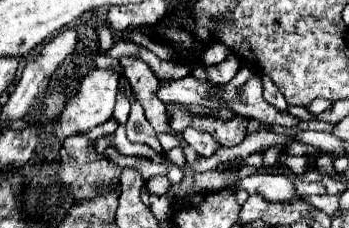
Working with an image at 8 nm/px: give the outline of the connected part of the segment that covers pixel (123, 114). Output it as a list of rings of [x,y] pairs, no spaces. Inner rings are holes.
[[[119,94],[117,96],[117,104],[115,104],[115,118],[119,120],[119,124],[127,124],[127,120],[129,120],[129,110],[131,110],[131,104],[129,104],[129,100],[123,96],[123,94]]]

